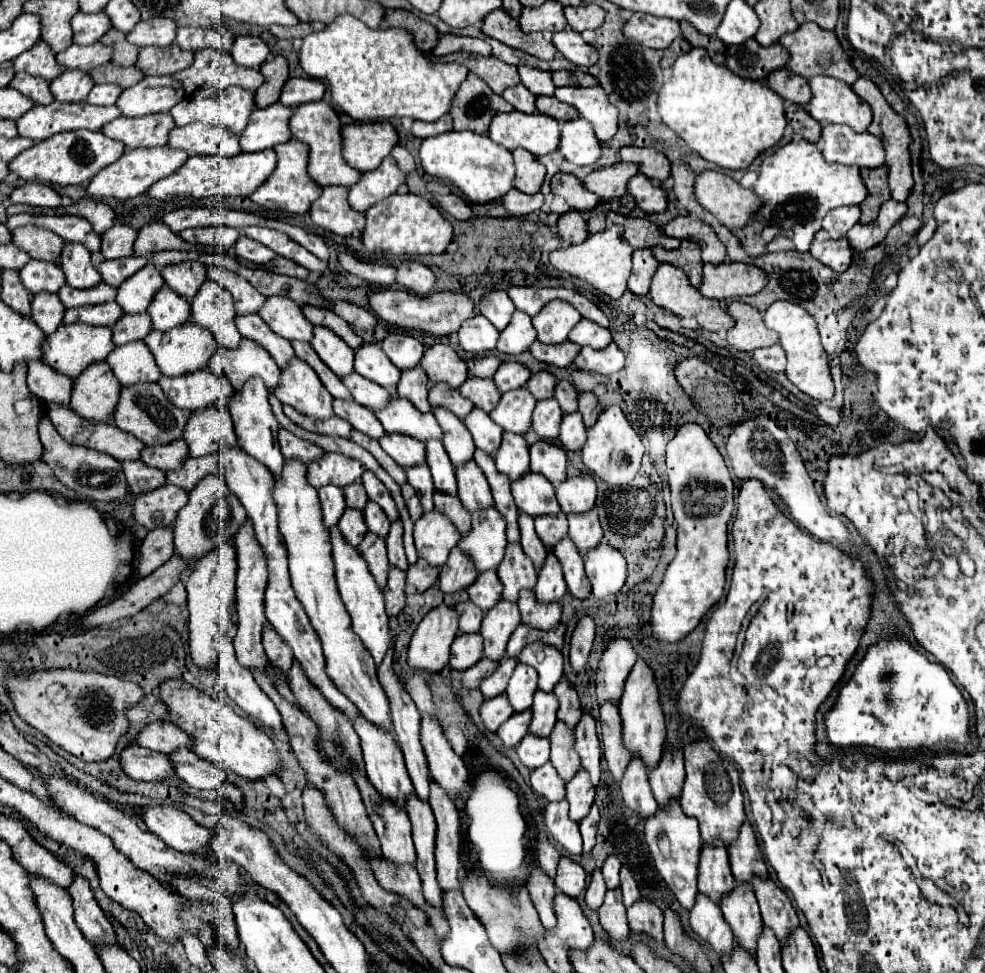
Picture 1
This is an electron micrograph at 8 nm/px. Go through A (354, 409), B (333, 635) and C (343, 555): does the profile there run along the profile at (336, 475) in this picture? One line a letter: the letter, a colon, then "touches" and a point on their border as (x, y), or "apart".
A: apart
B: touches (308, 480)
C: apart

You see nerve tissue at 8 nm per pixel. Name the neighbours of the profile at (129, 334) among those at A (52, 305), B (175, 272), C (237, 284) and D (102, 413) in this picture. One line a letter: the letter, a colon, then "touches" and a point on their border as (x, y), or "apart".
A: apart
B: apart
C: apart
D: apart

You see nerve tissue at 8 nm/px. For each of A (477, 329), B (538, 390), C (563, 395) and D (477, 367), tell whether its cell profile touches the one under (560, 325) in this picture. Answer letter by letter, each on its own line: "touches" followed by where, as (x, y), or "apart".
A: apart
B: apart
C: apart
D: apart

